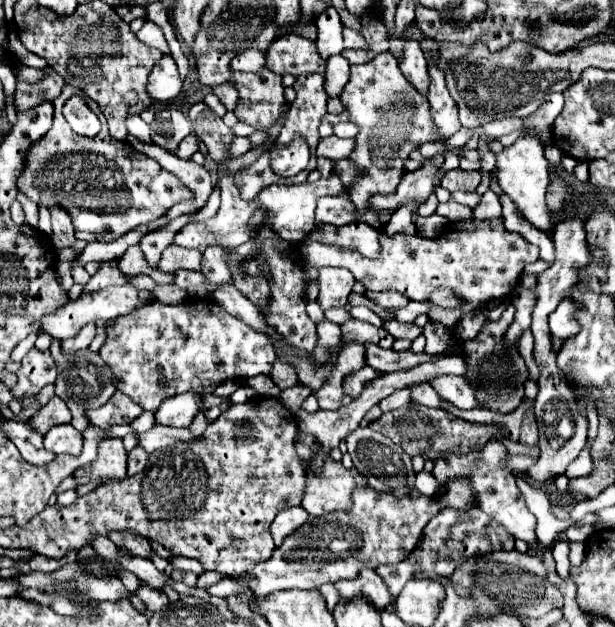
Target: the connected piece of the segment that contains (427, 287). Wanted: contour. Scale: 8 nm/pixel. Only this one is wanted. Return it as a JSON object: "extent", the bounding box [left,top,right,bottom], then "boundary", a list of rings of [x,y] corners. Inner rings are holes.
{"extent":[300,219,538,327],"boundary":[[[500,219],[476,225],[456,223],[438,239],[427,239],[420,235],[388,237],[386,233],[380,233],[380,255],[376,259],[366,259],[354,249],[340,249],[336,245],[324,245],[316,241],[306,241],[300,249],[302,267],[346,267],[356,281],[364,283],[368,291],[396,289],[408,293],[408,297],[414,301],[428,301],[436,287],[458,289],[468,299],[462,309],[432,309],[428,313],[430,321],[440,321],[446,327],[454,327],[462,313],[474,311],[480,303],[510,295],[524,267],[534,261],[538,261],[538,247],[530,245],[522,235],[508,231]]]}

